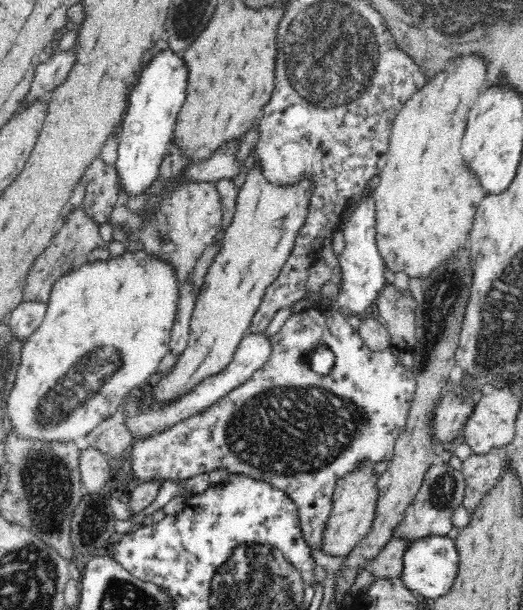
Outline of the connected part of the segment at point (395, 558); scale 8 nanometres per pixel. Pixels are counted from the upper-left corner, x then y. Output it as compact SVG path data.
M396 536L385 546L380 555L369 563L368 570L378 579L401 578L406 550L414 543L414 536Z

